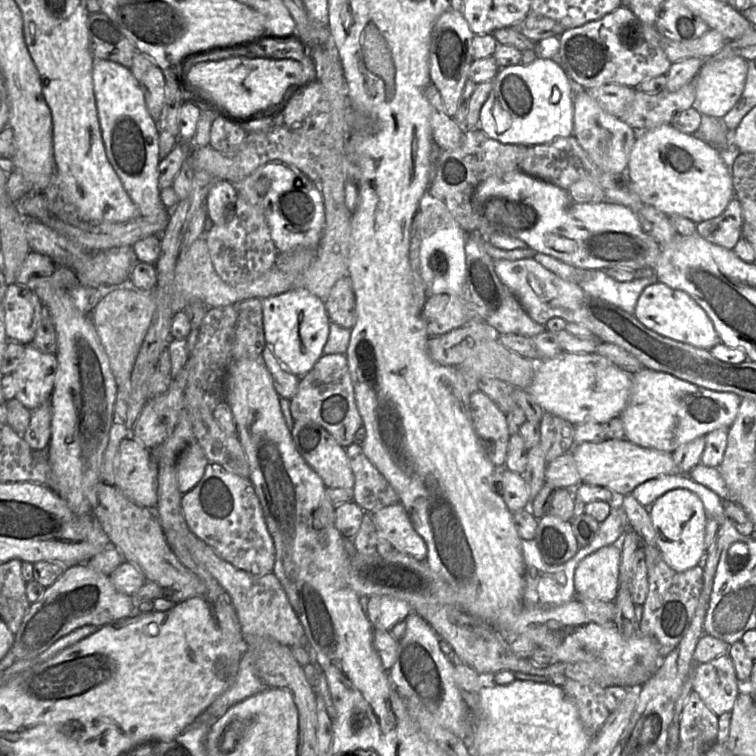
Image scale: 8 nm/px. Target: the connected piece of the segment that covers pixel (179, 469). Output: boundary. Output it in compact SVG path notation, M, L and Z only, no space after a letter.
M197 441L187 445L179 453L176 460L176 479L182 494L199 482L208 463L209 460Z

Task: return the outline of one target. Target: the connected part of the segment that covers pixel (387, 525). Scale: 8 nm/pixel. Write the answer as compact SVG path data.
M402 504L381 508L372 513L372 518L379 533L391 543L393 549L416 560L426 560L427 545L414 529Z

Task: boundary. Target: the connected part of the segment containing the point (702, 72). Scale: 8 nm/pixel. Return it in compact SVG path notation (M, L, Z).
M715 53L704 62L693 78L696 88L693 107L701 115L722 119L739 100L745 86L748 61L741 57L718 58Z

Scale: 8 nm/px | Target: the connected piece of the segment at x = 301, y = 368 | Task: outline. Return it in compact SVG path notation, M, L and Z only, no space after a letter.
M293 289L262 299L263 329L267 346L277 360L296 376L303 377L323 355L330 319L324 302L305 289Z

